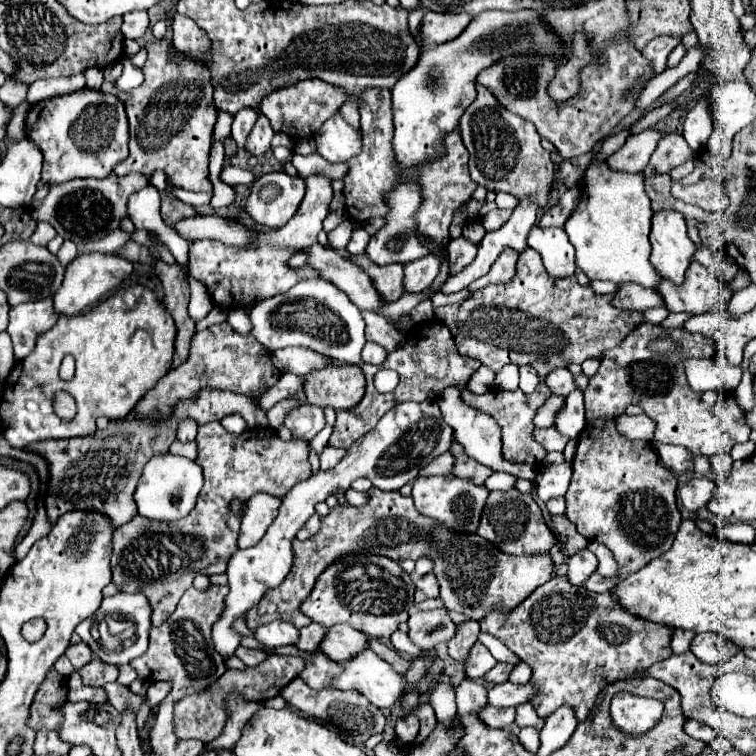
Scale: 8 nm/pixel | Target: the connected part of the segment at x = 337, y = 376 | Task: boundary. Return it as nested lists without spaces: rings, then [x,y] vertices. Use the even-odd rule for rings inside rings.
[[[342,363],[326,365],[324,369],[310,371],[306,379],[306,401],[318,407],[332,405],[336,411],[352,409],[364,395],[366,379],[360,367]]]

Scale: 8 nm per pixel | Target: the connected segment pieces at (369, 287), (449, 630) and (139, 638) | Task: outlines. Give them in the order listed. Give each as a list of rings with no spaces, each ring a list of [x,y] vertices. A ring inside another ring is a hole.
[[[314,243],[308,249],[300,251],[308,253],[306,265],[316,269],[322,279],[334,283],[340,291],[344,291],[350,297],[350,301],[356,303],[362,311],[378,311],[384,305],[370,277],[360,267],[348,263],[334,249]]]
[[[446,609],[438,611],[412,611],[408,619],[410,641],[424,649],[434,649],[442,641],[450,641],[454,635],[454,623]]]
[[[118,593],[114,597],[104,597],[98,611],[84,619],[76,633],[82,637],[82,641],[92,649],[96,657],[100,657],[106,663],[112,665],[126,665],[138,655],[144,655],[148,649],[148,633],[150,633],[150,605],[148,599],[142,593]],[[126,629],[132,629],[134,633],[124,633]]]

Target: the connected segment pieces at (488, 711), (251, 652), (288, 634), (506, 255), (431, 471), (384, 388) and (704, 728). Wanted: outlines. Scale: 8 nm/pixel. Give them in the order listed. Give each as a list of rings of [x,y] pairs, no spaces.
[[[484,705],[482,709],[476,711],[476,717],[490,729],[506,729],[508,725],[514,723],[514,707],[498,709],[498,707]]]
[[[238,647],[238,651],[236,651],[234,655],[240,657],[242,663],[248,667],[254,667],[254,665],[262,663],[262,661],[268,657],[268,653],[258,651],[258,649],[248,649],[248,647]]]
[[[272,621],[254,629],[254,639],[266,649],[280,645],[294,645],[298,639],[298,629],[286,621]]]
[[[504,249],[504,253],[496,259],[492,269],[484,277],[480,277],[478,281],[474,281],[468,287],[470,293],[474,293],[474,289],[482,289],[482,287],[492,285],[492,283],[508,283],[510,279],[514,279],[514,275],[516,275],[516,261],[518,261],[516,251],[514,249]]]
[[[444,453],[444,455],[438,455],[430,465],[422,467],[418,475],[450,475],[450,469],[452,469],[452,463],[454,463],[454,457],[452,453]]]
[[[380,369],[374,378],[374,385],[379,393],[392,392],[398,383],[399,376],[391,369]]]
[[[686,719],[684,731],[686,731],[686,735],[690,735],[692,739],[698,739],[698,741],[704,741],[704,743],[710,743],[712,739],[716,739],[716,731],[714,731],[714,729],[710,729],[708,725],[698,723],[698,721],[694,721],[694,719]]]

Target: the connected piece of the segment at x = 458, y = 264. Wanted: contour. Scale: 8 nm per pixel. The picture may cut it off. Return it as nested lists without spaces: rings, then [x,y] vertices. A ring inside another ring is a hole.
[[[466,237],[452,239],[448,243],[446,251],[448,251],[448,257],[450,257],[450,275],[462,271],[476,257],[476,245],[470,243]]]

